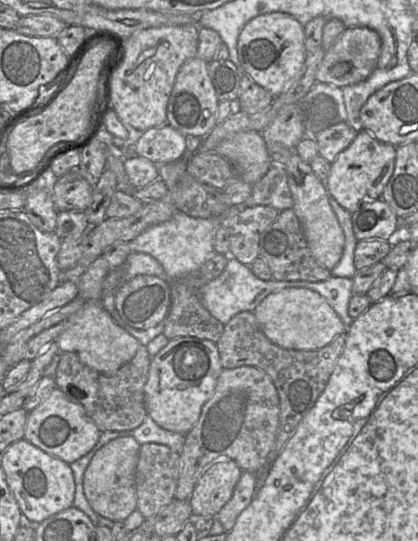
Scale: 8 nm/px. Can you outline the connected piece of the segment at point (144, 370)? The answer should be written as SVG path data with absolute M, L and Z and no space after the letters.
M139 345L133 359L114 375L106 376L86 366L76 353L61 352L54 376L57 388L66 397L82 405L101 432L129 431L143 423L147 416L144 388L148 380L151 357L146 346Z

